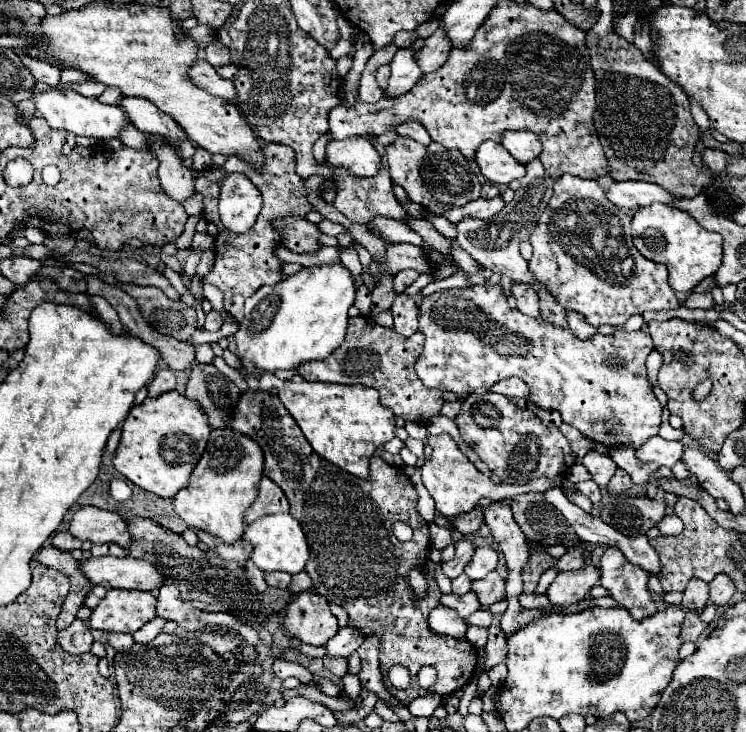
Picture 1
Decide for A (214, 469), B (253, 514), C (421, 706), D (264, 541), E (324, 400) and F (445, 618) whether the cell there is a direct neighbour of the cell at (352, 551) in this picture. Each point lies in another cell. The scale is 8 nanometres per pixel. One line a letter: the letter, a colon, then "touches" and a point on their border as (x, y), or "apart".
A: touches (255, 441)
B: touches (281, 490)
C: touches (427, 693)
D: touches (305, 537)
E: touches (317, 452)
F: touches (439, 633)

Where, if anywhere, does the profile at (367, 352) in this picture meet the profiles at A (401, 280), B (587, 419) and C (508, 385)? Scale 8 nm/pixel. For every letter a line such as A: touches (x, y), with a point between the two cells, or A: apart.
A: apart
B: touches (415, 368)
C: apart

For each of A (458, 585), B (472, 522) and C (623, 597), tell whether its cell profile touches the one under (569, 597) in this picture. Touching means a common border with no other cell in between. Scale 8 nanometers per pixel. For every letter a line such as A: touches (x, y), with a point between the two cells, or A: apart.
A: apart
B: apart
C: touches (599, 576)

